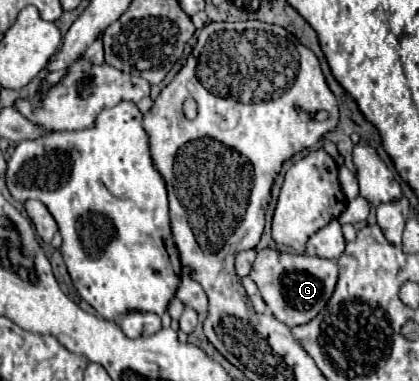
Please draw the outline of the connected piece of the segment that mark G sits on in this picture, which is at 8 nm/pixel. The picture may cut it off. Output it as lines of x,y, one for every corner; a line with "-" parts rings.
263,249
251,269
251,279
257,283
261,297
265,299
271,313
287,327
303,325
311,321
329,301
337,283
337,263
323,257
289,255
275,249

